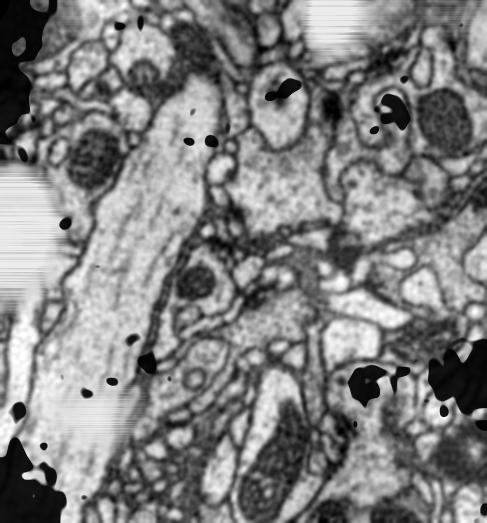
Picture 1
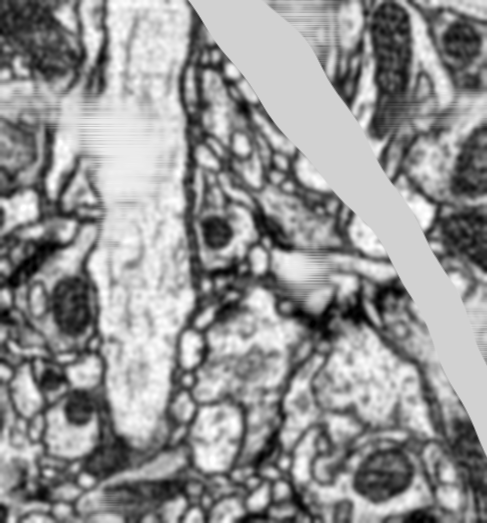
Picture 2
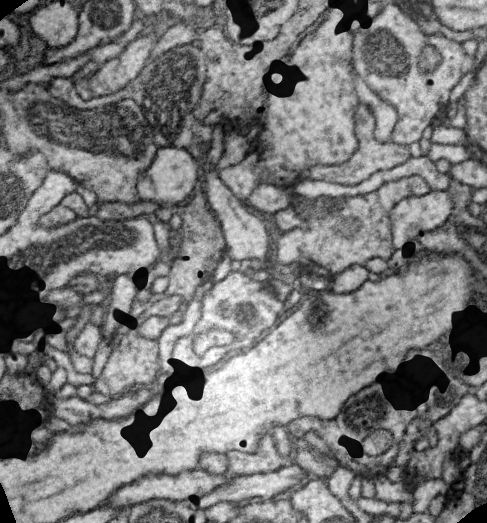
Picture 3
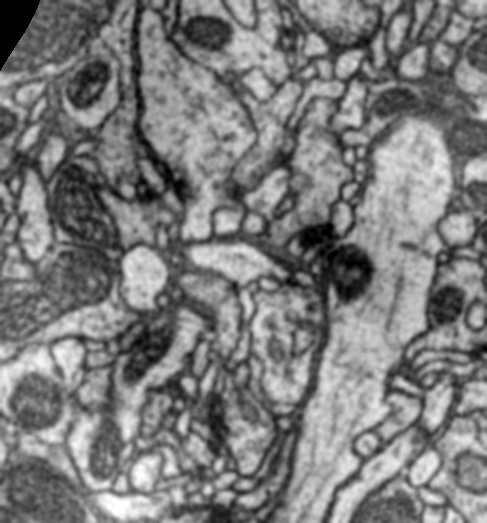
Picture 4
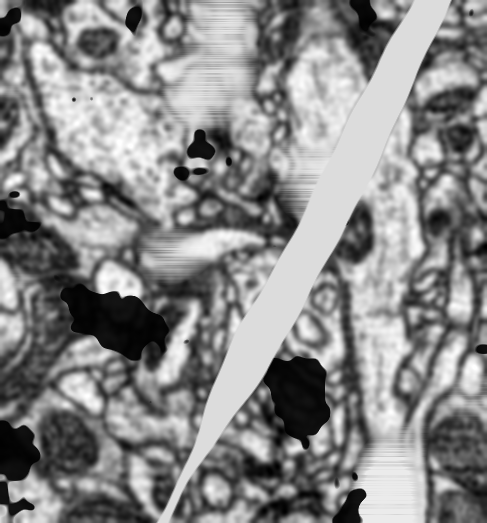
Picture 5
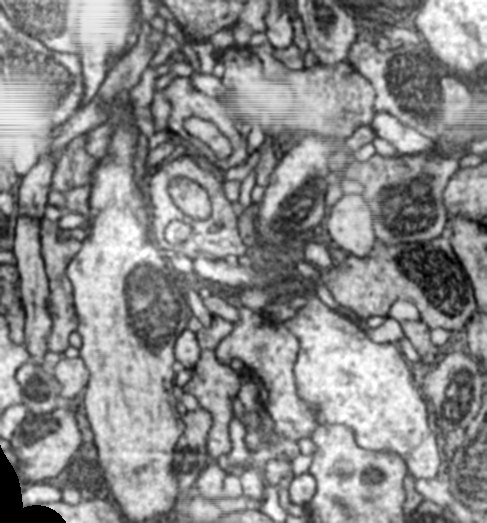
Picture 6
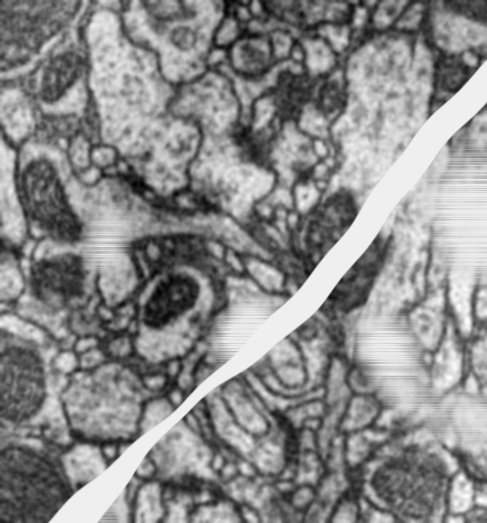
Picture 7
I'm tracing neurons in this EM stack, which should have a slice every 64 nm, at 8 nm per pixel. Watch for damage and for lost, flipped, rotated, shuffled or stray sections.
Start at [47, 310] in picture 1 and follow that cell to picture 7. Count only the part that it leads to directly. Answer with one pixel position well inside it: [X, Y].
[361, 411]

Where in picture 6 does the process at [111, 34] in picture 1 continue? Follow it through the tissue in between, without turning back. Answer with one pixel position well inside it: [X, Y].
[14, 417]

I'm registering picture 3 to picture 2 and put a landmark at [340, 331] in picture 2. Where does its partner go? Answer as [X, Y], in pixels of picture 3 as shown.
[285, 163]

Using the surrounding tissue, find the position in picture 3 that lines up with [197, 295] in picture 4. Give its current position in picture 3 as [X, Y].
[192, 230]

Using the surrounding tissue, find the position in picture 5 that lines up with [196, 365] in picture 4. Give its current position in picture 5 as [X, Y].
[200, 352]

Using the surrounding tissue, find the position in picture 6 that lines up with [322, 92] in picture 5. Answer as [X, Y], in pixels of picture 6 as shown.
[138, 416]

